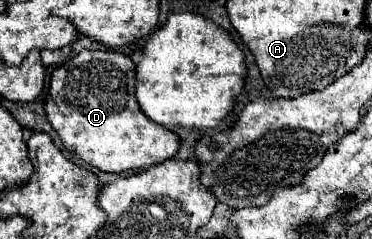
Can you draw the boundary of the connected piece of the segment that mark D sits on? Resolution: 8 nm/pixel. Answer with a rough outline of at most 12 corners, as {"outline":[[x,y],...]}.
{"outline":[[80,51],[44,111],[66,151],[106,173],[172,159],[142,117],[134,63]]}

